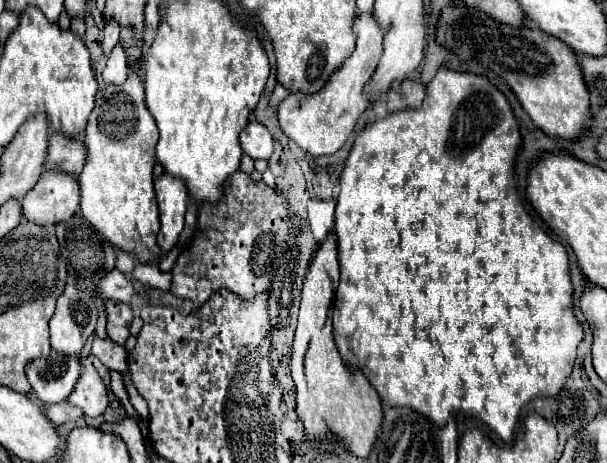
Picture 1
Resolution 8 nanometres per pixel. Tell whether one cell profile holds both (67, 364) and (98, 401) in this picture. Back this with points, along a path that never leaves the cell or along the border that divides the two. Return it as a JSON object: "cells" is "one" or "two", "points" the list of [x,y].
{"cells":"two","points":[[68,400],[70,393],[74,390],[74,387],[77,385],[79,376],[81,375],[83,369],[83,363],[81,362],[80,354]]}

